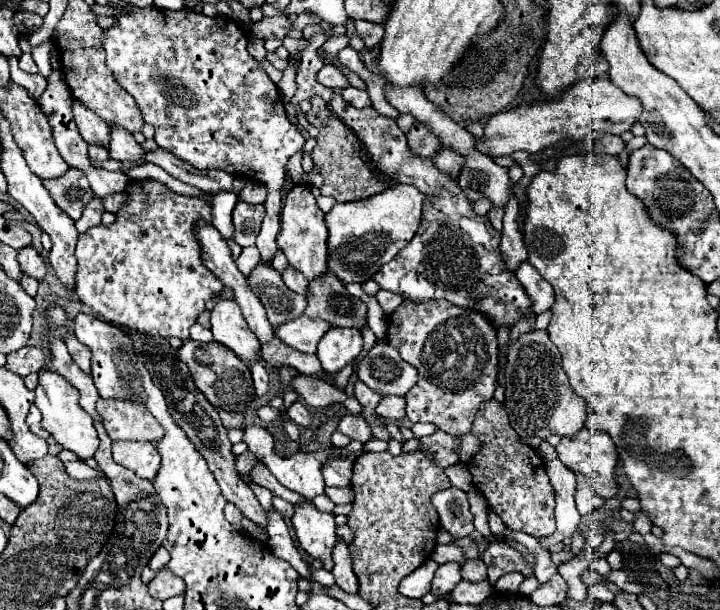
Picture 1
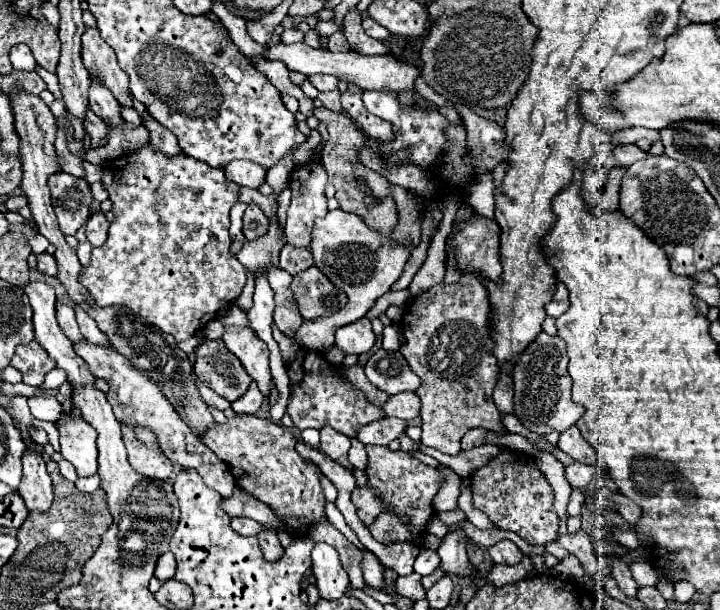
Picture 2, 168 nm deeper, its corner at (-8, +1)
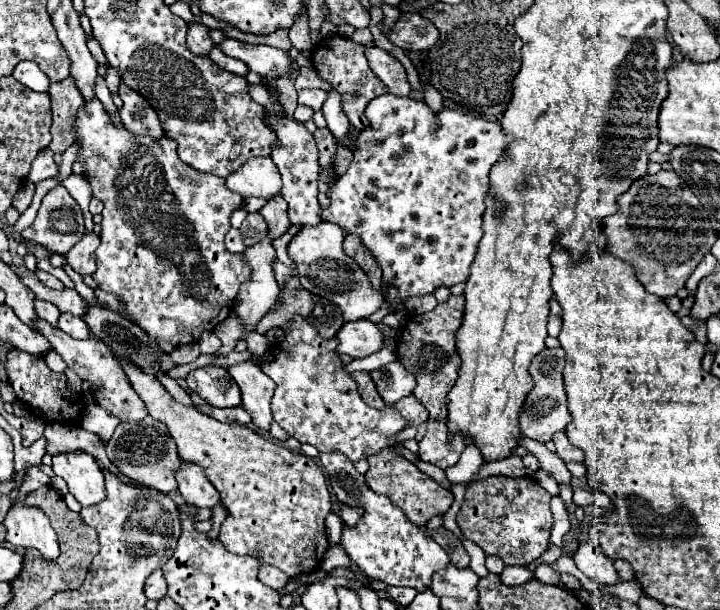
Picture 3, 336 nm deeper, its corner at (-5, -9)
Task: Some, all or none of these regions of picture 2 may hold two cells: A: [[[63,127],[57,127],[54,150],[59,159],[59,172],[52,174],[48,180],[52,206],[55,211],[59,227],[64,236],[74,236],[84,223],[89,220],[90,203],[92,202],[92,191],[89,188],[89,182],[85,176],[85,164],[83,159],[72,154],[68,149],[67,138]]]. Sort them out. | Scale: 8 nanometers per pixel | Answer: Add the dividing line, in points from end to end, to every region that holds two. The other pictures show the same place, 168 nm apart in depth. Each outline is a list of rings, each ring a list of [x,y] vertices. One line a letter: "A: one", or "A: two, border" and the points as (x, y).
A: two, border (60, 170), (73, 175), (86, 180)

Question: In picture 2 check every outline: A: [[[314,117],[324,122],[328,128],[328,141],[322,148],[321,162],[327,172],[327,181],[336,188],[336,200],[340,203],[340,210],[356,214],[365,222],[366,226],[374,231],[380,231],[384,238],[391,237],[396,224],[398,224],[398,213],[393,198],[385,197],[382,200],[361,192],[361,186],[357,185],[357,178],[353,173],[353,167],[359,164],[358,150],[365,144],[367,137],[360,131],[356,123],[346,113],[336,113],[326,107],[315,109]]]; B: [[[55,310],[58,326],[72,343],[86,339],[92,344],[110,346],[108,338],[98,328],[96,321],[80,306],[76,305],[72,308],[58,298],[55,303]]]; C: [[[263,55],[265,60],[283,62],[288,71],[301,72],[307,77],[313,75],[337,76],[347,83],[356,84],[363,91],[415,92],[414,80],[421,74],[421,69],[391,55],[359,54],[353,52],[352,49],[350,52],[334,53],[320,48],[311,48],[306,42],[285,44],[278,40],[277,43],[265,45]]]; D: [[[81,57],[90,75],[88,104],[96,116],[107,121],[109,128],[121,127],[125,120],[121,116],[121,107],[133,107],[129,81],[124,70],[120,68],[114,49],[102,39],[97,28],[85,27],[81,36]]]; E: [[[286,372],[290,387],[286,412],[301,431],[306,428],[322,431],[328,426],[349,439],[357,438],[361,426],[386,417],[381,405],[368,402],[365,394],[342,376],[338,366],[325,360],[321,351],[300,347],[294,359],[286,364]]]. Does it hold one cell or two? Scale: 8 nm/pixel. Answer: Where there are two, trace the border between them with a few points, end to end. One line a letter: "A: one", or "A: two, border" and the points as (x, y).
A: one
B: two, border (73, 308), (77, 328), (83, 338)
C: one
D: two, border (90, 75), (92, 74), (104, 84), (121, 106)
E: one

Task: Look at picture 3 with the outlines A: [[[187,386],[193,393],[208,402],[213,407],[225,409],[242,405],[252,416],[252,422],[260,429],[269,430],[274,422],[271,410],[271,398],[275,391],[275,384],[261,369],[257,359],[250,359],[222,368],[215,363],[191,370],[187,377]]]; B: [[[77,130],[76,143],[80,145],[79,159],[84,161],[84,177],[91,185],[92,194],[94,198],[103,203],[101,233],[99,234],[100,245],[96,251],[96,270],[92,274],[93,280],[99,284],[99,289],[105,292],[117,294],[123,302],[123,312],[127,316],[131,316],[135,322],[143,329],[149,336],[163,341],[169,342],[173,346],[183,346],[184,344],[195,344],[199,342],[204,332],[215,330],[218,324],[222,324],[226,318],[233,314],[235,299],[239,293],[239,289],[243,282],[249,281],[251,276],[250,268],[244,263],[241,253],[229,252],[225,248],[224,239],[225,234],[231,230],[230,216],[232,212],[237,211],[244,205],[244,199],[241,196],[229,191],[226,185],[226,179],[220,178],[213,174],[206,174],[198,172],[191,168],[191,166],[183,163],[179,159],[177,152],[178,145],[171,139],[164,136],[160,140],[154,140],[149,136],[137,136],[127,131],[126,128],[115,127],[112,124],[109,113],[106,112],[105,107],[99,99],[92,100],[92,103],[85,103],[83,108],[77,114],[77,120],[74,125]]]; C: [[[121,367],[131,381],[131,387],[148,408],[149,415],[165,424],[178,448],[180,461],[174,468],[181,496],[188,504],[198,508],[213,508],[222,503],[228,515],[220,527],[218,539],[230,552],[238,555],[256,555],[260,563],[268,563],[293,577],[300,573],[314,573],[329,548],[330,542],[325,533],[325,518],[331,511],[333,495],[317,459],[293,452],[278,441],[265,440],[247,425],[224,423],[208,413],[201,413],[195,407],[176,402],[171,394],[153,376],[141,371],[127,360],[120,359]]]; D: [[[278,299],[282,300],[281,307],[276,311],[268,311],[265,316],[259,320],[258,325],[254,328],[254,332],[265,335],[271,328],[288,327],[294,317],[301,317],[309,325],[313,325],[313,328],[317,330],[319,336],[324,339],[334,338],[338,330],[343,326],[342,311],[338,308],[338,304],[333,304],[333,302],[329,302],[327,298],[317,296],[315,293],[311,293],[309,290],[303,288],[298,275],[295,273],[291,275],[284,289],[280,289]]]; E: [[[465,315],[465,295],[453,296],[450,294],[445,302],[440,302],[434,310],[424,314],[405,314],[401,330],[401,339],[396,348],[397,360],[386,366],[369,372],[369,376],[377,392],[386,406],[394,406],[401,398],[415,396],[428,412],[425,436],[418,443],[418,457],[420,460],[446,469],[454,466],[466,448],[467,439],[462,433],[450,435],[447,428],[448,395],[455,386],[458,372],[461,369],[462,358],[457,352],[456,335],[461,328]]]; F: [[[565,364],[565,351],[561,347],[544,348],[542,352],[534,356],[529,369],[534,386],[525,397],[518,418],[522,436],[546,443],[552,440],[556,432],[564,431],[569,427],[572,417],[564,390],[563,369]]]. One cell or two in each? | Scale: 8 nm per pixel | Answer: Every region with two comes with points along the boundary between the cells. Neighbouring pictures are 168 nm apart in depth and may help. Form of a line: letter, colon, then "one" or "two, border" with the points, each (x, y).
A: two, border (228, 369), (229, 375), (240, 391), (241, 404)
B: one
C: two, border (180, 459), (195, 461), (204, 469), (208, 479), (216, 488), (221, 502)
D: one
E: two, border (398, 359), (415, 380), (416, 384), (412, 390), (413, 394)
F: one

